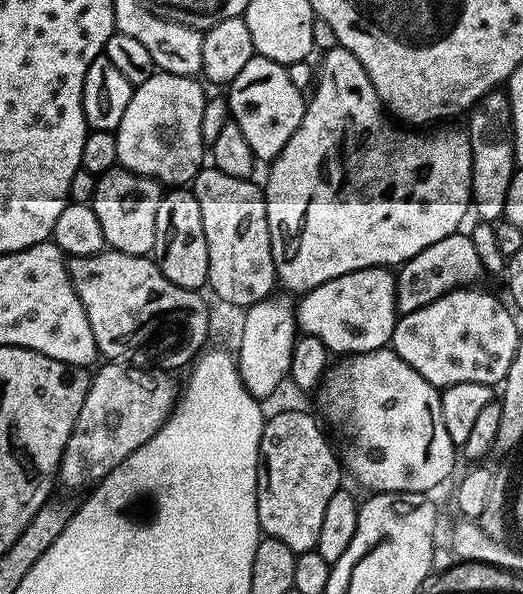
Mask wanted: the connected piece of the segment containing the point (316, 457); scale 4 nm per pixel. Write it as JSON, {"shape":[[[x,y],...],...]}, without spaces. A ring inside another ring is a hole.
{"shape":[[[279,411],[263,425],[259,442],[257,477],[257,517],[259,530],[266,538],[281,541],[294,551],[314,551],[325,508],[333,493],[341,490],[345,471],[340,456],[331,448],[325,432],[307,411]]]}

